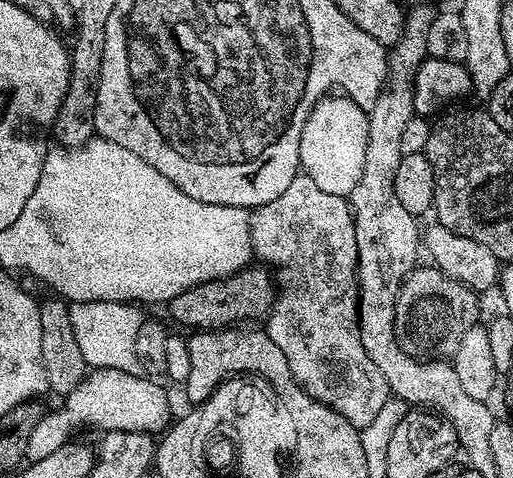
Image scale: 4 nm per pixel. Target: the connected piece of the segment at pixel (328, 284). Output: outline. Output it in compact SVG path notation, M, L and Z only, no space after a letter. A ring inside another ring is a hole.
M300 174L273 202L254 209L250 218L254 259L277 273L275 305L265 317L267 336L277 342L285 362L289 362L289 370L293 370L293 378L314 400L337 410L354 428L369 426L392 391L385 382L385 374L373 366L361 344L357 238L348 197L328 194L315 185L313 178Z

